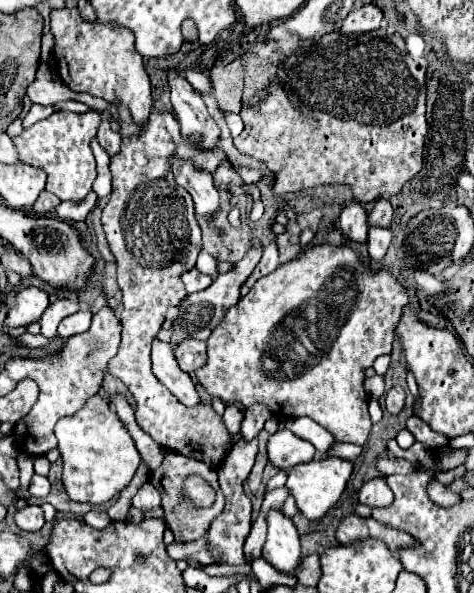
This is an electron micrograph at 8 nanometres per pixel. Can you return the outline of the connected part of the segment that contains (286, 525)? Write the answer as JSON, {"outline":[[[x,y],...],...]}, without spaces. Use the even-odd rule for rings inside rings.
{"outline":[[[269,510],[267,514],[267,538],[263,544],[263,558],[283,574],[295,574],[301,562],[297,528],[281,510]]]}

